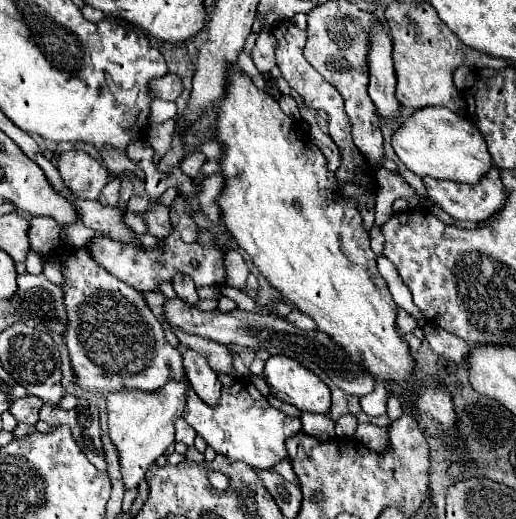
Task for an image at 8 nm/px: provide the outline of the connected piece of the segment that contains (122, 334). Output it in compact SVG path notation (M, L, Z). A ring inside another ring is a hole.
M87 247L71 249L69 253L55 253L57 261L61 263L63 273L63 305L67 311L67 325L63 333L63 341L69 351L71 369L75 375L75 385L81 391L91 391L99 395L119 393L119 391L145 391L157 393L161 391L167 381L185 381L181 353L179 349L171 347L165 341L163 325L151 313L145 297L131 285L123 283L121 279L107 273L99 263L89 255Z

